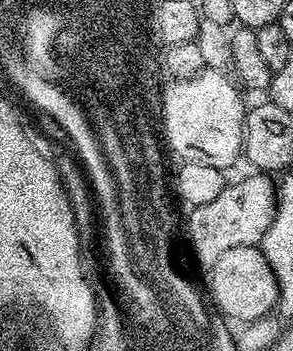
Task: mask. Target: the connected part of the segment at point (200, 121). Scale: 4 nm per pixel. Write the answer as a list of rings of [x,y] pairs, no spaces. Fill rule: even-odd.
[[[203,70],[185,80],[173,79],[170,87],[162,92],[162,136],[166,144],[168,139],[173,154],[181,156],[179,158],[181,161],[202,162],[206,166],[228,170],[236,159],[238,161],[241,159],[244,151],[246,104],[240,101],[241,89],[228,79],[225,73]]]

